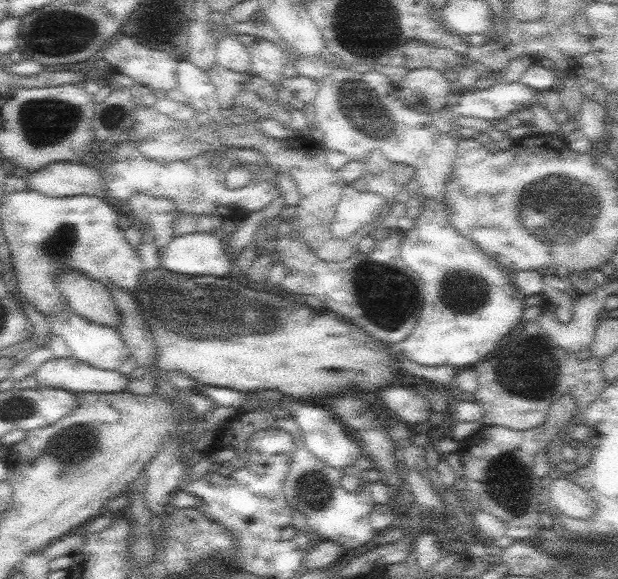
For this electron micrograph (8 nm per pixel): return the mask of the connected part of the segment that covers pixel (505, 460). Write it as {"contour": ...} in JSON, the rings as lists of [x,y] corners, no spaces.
{"contour":[[[563,395],[549,407],[549,415],[543,424],[515,431],[505,426],[485,426],[473,436],[460,441],[457,453],[464,467],[464,479],[467,490],[461,498],[473,506],[473,510],[483,510],[493,514],[507,525],[507,536],[514,542],[532,539],[532,535],[541,533],[539,523],[540,478],[533,473],[535,456],[539,450],[549,449],[553,438],[563,434],[568,426],[578,400],[573,395]]]}

